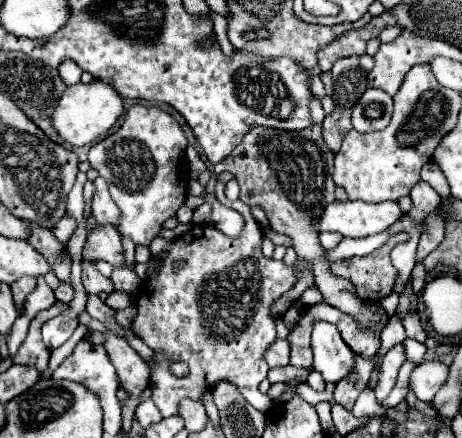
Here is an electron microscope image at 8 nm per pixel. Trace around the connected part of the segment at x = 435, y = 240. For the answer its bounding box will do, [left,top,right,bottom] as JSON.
[417,216,445,262]

